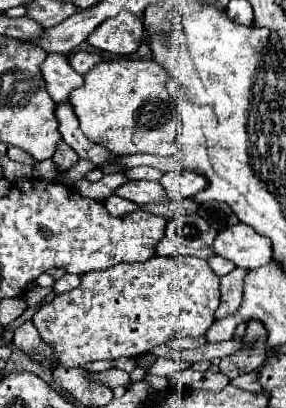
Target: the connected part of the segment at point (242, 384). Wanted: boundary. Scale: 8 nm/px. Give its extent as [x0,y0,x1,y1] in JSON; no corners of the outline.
[232,368,262,392]

